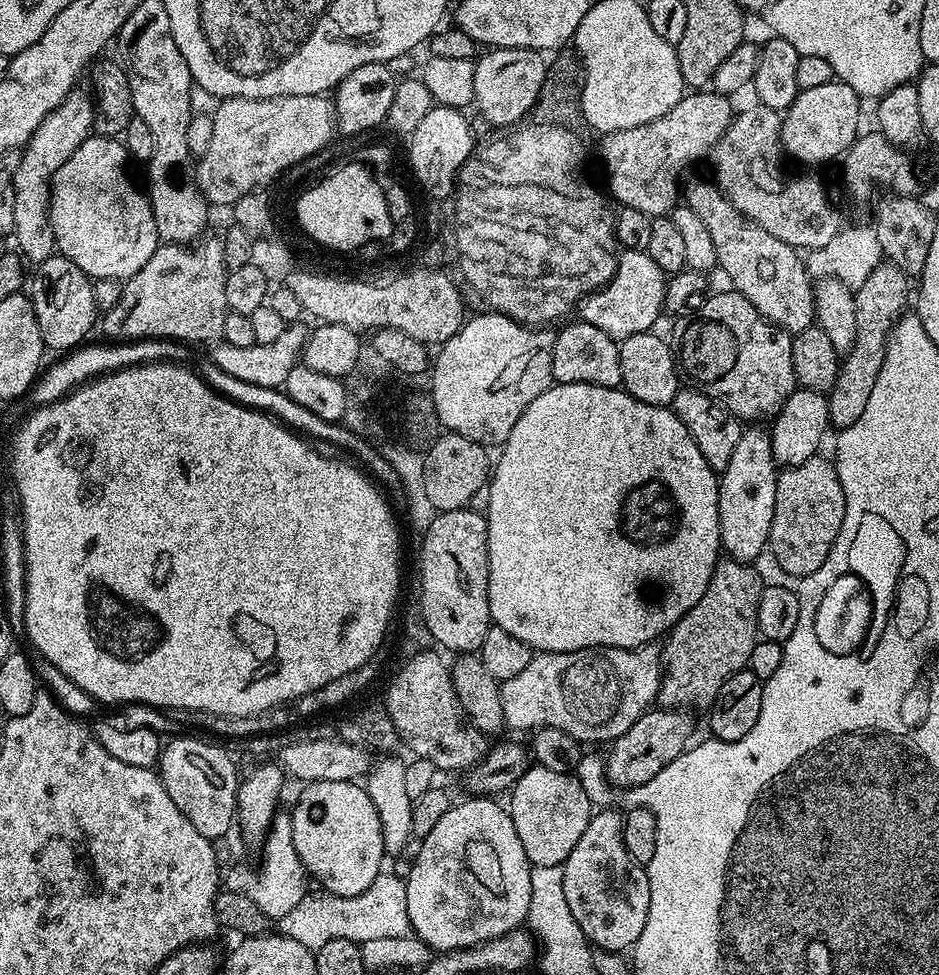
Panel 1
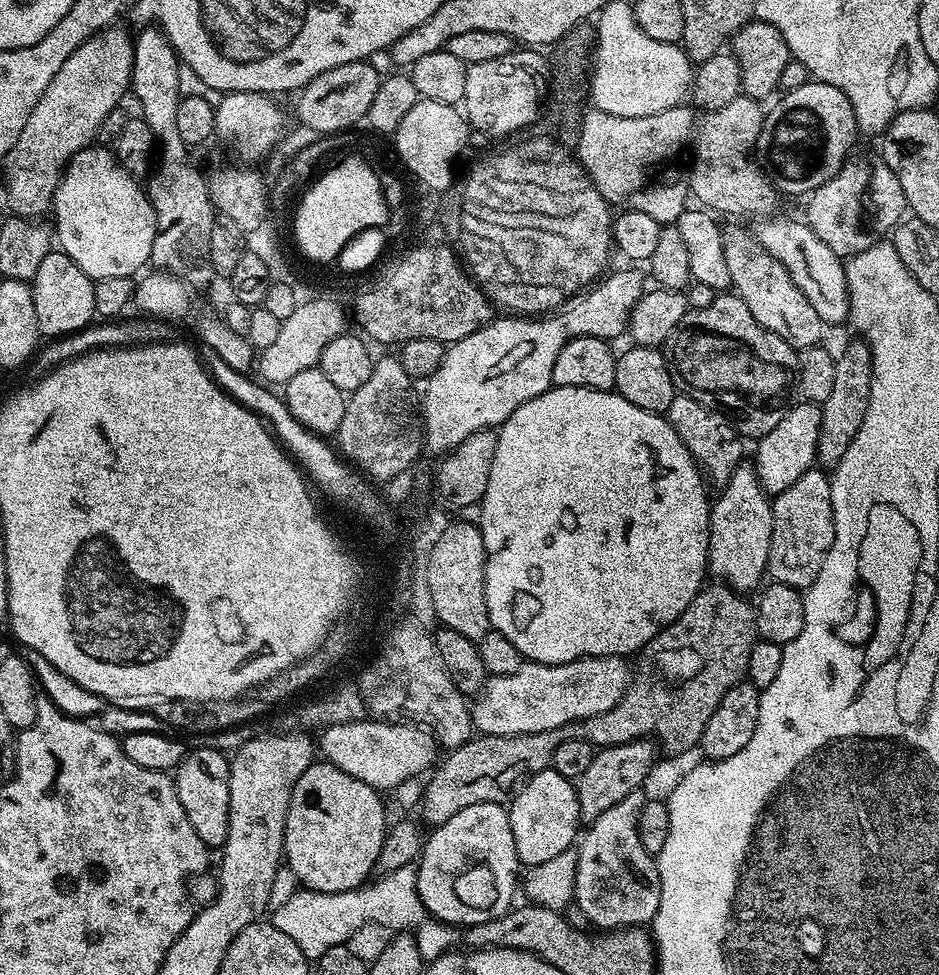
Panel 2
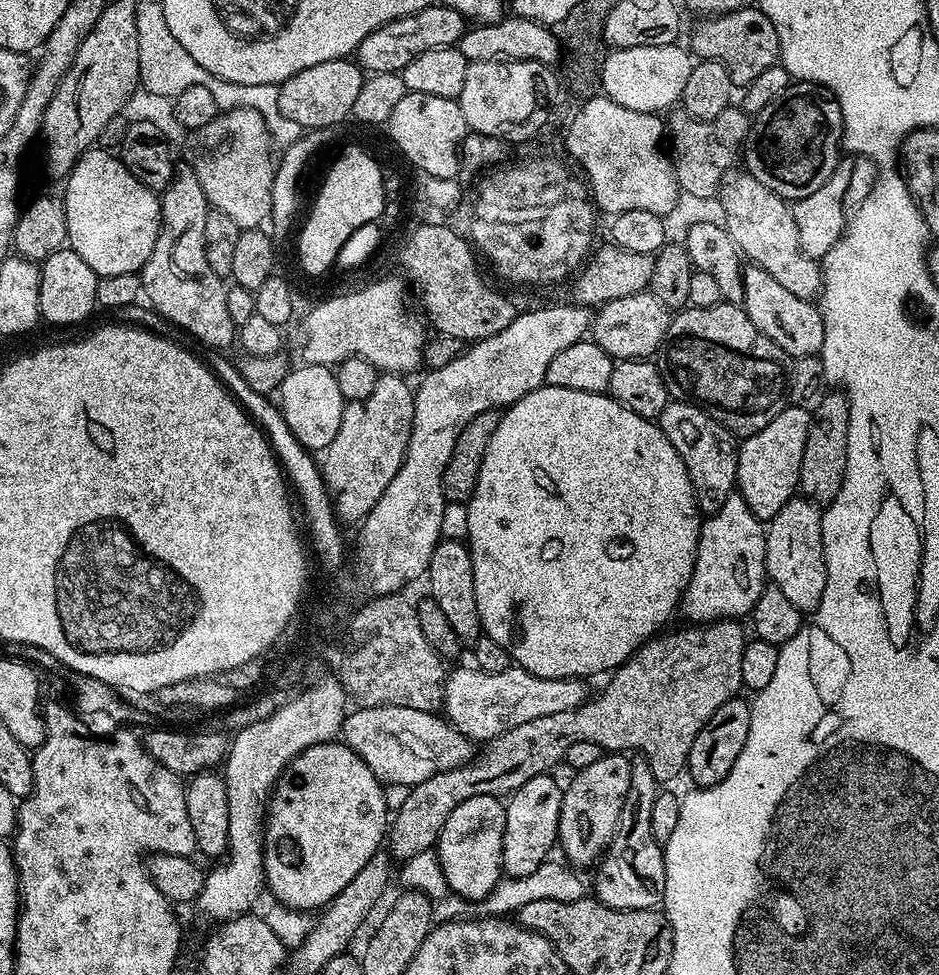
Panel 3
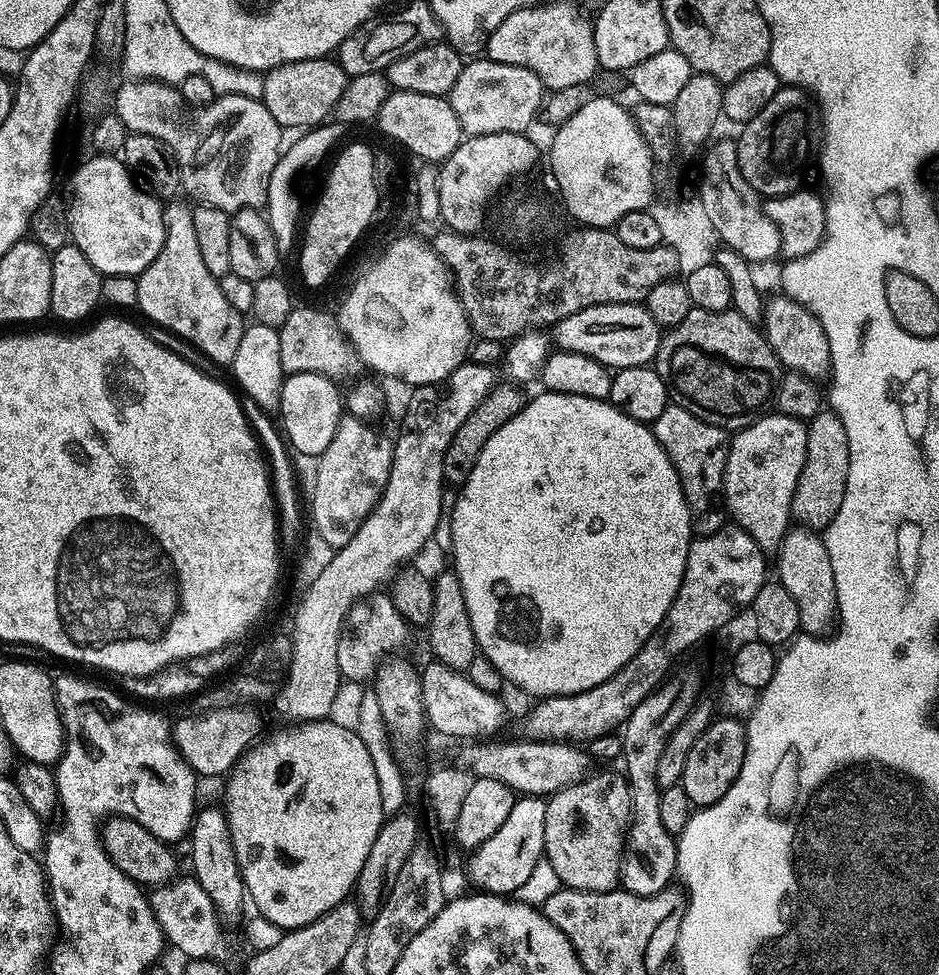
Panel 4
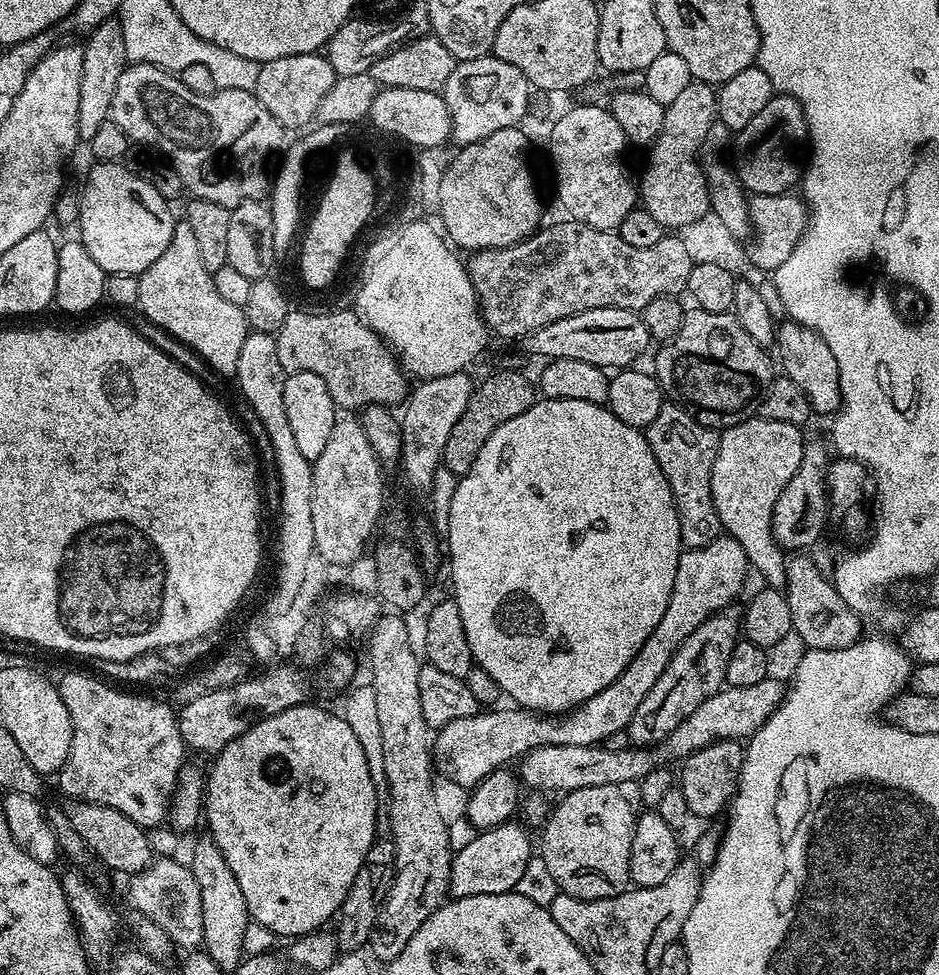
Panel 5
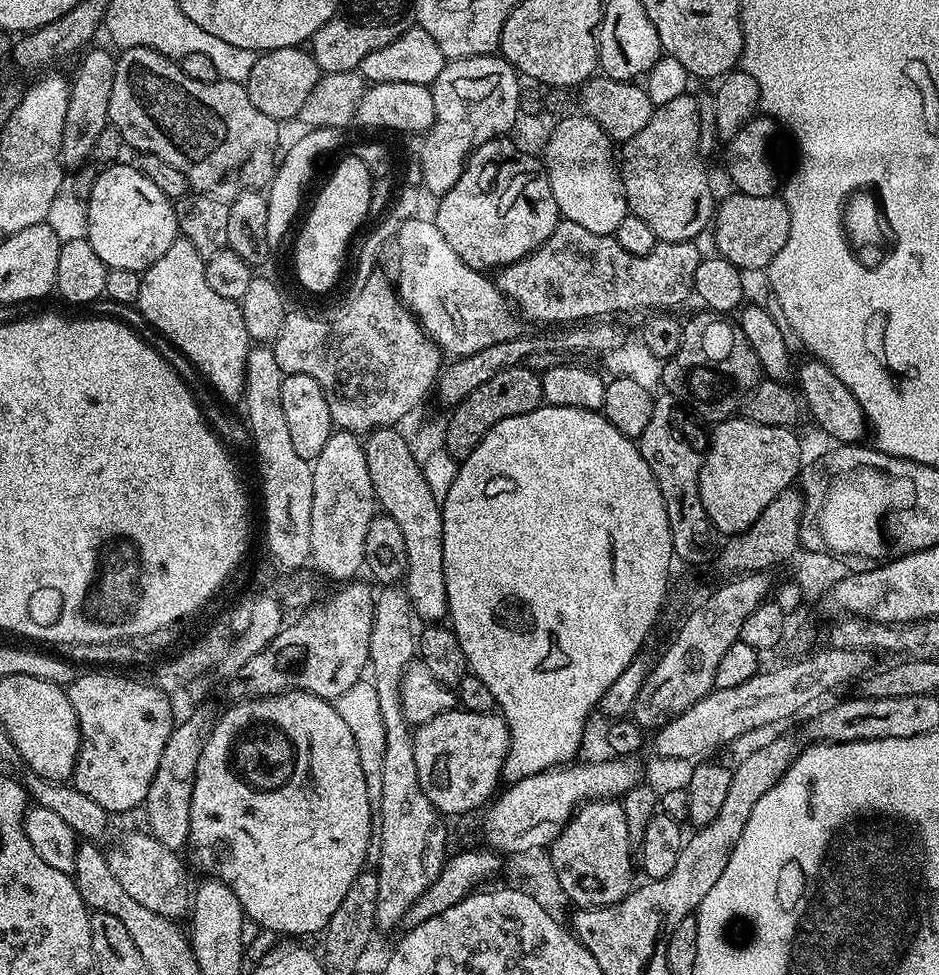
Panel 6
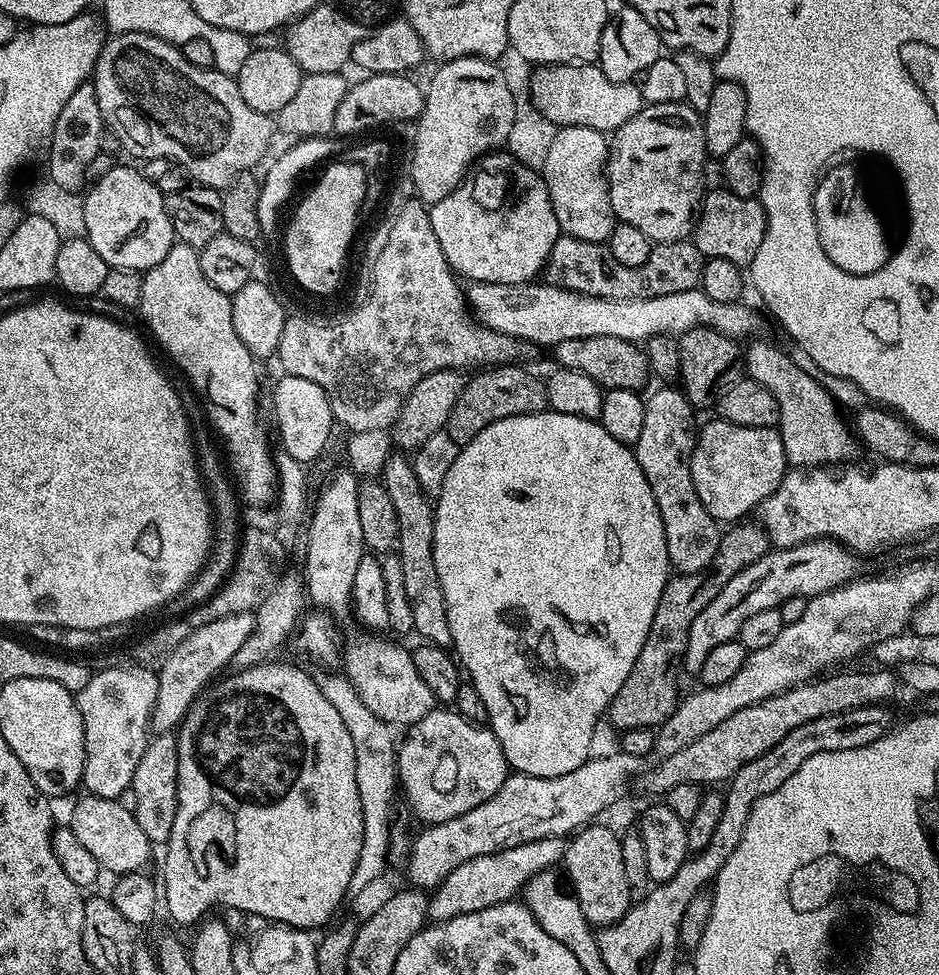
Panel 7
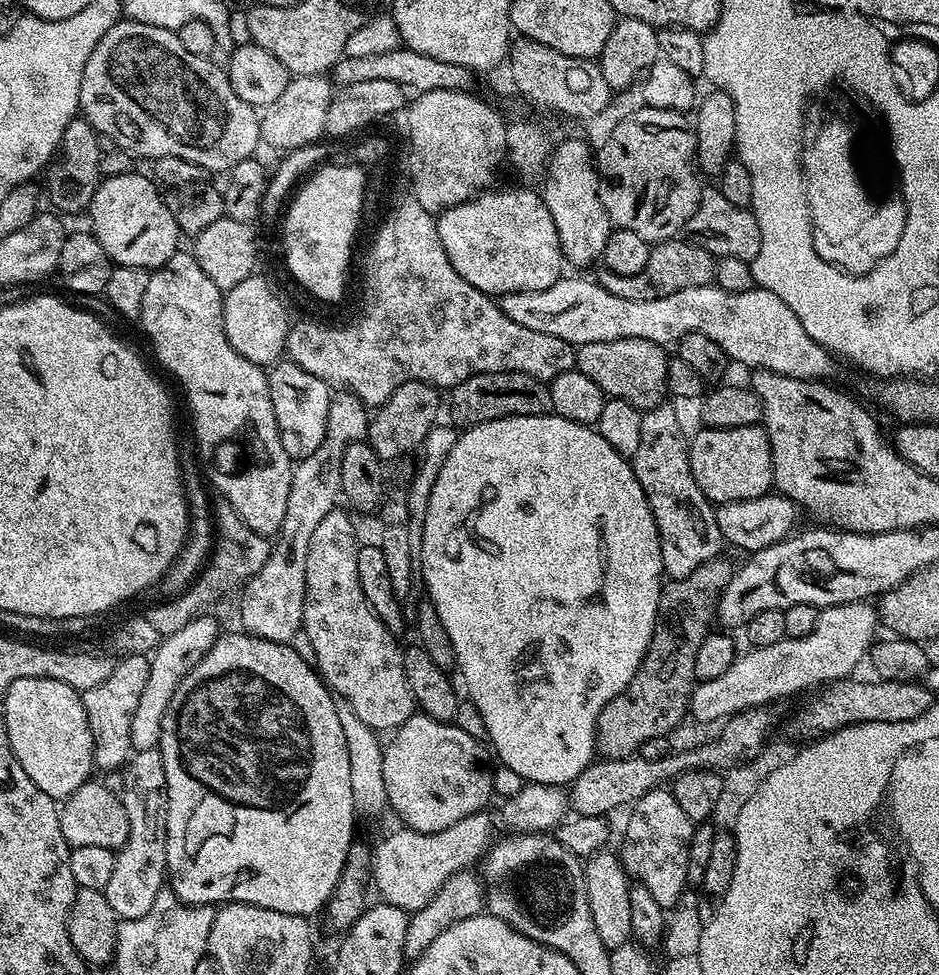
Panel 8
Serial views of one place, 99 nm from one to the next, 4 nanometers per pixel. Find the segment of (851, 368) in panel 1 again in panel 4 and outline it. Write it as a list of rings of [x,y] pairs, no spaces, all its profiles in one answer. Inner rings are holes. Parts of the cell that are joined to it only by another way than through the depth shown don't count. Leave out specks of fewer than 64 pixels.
[[[821,410],[813,420],[807,421],[806,462],[802,466],[802,474],[798,478],[798,486],[792,499],[793,517],[801,525],[813,530],[823,530],[838,514],[838,506],[842,506],[842,498],[846,494],[846,474],[850,470],[850,442],[846,438],[846,426],[842,426],[842,418],[831,410]]]

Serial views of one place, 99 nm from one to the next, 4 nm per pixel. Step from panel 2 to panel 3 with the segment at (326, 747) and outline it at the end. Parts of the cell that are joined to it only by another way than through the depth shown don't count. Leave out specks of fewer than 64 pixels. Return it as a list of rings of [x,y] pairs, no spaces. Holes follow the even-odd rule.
[[[396,705],[360,706],[355,710],[345,715],[343,743],[353,748],[358,758],[362,758],[362,762],[366,762],[366,766],[370,766],[372,773],[385,785],[421,784],[434,774],[454,770],[473,759],[473,741],[467,740],[443,715],[436,712]]]

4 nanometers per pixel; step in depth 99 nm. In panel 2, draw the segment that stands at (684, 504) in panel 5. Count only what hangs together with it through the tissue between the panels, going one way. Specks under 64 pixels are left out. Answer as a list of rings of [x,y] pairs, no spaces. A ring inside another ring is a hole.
[[[678,394],[674,402],[670,402],[666,419],[670,422],[674,434],[682,438],[686,450],[690,450],[694,462],[700,467],[709,485],[723,486],[730,482],[734,470],[741,467],[743,460],[740,459],[744,456],[745,441],[728,417],[702,406],[702,402],[694,402],[694,398]]]

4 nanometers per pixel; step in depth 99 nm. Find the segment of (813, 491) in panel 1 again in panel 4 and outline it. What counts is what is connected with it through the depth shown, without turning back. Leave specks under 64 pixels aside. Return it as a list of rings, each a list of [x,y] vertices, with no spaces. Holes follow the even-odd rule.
[[[792,526],[784,533],[780,547],[774,553],[776,572],[780,584],[790,590],[790,598],[798,605],[801,629],[808,634],[820,634],[828,623],[833,623],[836,611],[834,590],[834,566],[830,566],[830,554],[826,554],[823,539],[807,526]]]

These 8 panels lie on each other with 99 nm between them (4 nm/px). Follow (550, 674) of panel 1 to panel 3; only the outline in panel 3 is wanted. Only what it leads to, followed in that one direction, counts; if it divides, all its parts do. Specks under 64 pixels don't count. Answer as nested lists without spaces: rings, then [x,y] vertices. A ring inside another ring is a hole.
[[[469,666],[457,672],[449,671],[444,681],[444,700],[442,712],[452,727],[457,728],[467,740],[487,742],[506,734],[506,730],[514,730],[514,726],[522,726],[522,722],[534,722],[534,718],[546,718],[546,714],[558,714],[562,710],[574,710],[589,699],[590,692],[583,679],[555,680],[554,678],[538,678],[525,668],[509,666],[505,672],[486,674],[481,668]]]

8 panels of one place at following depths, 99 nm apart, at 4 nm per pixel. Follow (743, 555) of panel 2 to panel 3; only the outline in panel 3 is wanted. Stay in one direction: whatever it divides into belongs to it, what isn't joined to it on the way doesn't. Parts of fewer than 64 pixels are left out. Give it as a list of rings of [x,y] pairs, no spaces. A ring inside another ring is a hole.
[[[734,494],[730,498],[726,498],[722,510],[716,512],[712,516],[704,516],[700,526],[700,537],[698,538],[698,550],[694,558],[694,570],[690,574],[690,582],[686,586],[684,596],[680,599],[679,611],[684,612],[685,621],[692,624],[711,624],[714,620],[734,620],[744,618],[751,613],[752,607],[758,602],[758,598],[764,593],[766,587],[766,528],[761,520],[750,510],[750,506],[746,506],[746,502],[739,494]]]

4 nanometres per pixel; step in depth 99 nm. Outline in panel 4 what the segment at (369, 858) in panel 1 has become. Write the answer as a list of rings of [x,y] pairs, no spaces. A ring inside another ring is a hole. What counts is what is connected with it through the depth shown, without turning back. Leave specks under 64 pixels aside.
[[[335,719],[310,720],[288,726],[285,732],[278,732],[269,740],[251,747],[232,769],[227,777],[228,785],[224,788],[222,807],[228,817],[230,838],[234,842],[234,854],[244,879],[247,899],[261,912],[263,919],[281,930],[301,928],[314,922],[322,914],[326,914],[334,906],[345,903],[350,893],[355,889],[356,879],[366,862],[366,854],[370,854],[370,846],[374,846],[374,838],[378,838],[378,830],[384,824],[386,815],[382,810],[381,791],[378,788],[377,771],[374,770],[373,759],[366,750],[366,745],[359,738],[355,727],[335,724]]]

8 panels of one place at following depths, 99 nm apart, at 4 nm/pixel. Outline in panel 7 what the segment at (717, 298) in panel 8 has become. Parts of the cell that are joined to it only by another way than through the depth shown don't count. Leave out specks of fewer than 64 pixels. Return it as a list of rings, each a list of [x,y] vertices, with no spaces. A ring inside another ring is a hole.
[[[472,282],[467,285],[466,299],[469,309],[485,328],[526,340],[533,346],[555,346],[572,338],[594,338],[596,335],[644,342],[648,337],[658,334],[679,338],[695,328],[713,328],[734,341],[744,342],[755,337],[760,328],[759,314],[754,309],[747,308],[744,302],[714,302],[714,298],[710,298],[699,288],[682,290],[682,294],[662,294],[662,298],[611,300],[583,296],[565,288],[555,288],[547,282]]]

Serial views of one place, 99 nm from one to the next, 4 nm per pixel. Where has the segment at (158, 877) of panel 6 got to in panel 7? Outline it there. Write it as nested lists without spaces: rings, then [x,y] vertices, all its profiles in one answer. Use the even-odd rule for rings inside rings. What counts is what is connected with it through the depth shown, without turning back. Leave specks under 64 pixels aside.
[[[87,794],[81,795],[81,800],[72,808],[70,826],[74,830],[78,842],[98,858],[101,869],[105,873],[139,872],[147,869],[148,859],[154,852],[154,845],[142,834],[142,826],[138,826],[136,813],[127,803],[110,798],[98,798]]]

